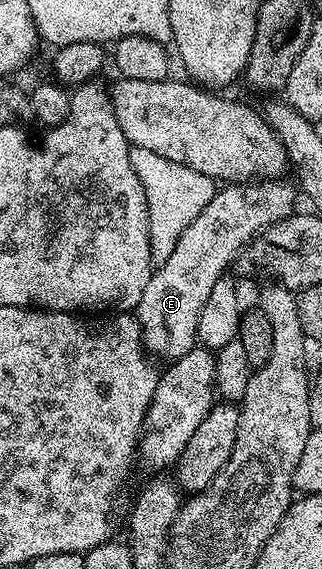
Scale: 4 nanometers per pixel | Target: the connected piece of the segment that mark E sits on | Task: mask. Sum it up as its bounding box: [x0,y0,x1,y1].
[135,178,294,361]

